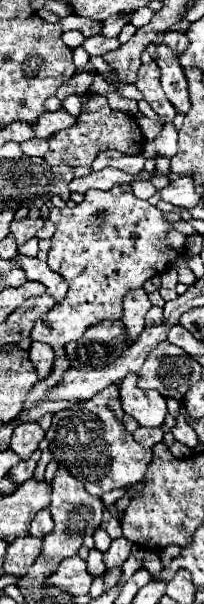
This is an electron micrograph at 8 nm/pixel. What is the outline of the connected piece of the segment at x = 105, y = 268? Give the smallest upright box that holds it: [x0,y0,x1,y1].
[24,185,186,409]

